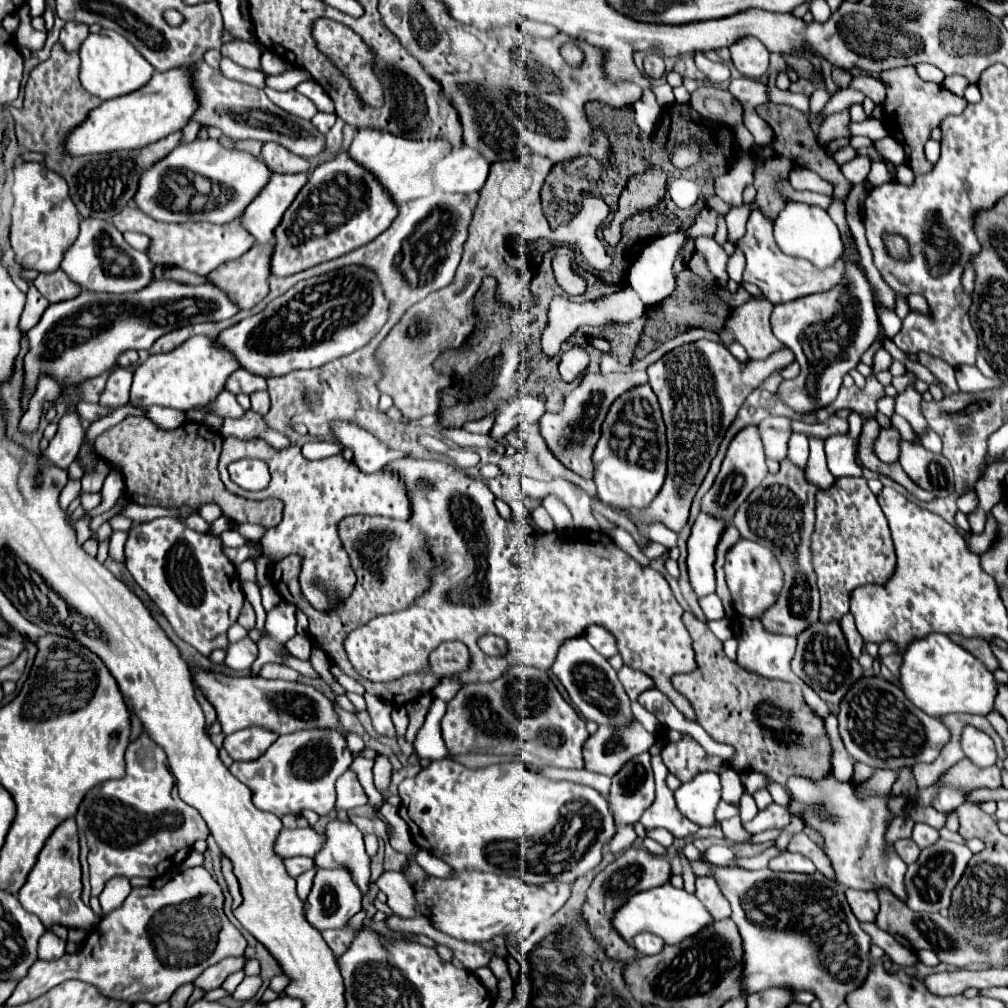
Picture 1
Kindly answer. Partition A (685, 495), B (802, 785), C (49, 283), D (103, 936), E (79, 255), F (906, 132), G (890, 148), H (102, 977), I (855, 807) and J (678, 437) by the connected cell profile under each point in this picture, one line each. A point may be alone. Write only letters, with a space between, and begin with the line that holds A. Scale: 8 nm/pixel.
A J
B I
C
D H
E
F
G

